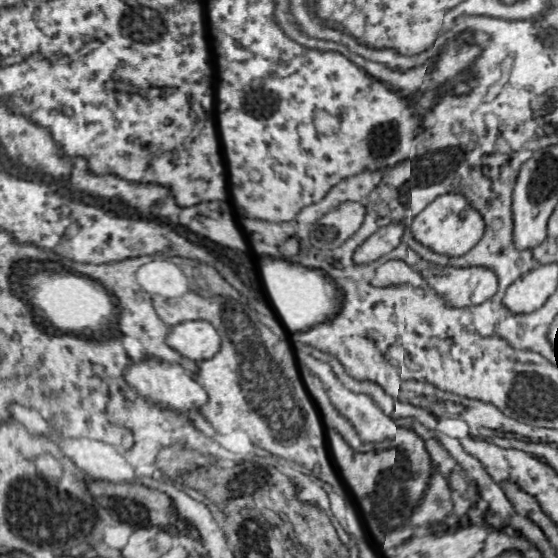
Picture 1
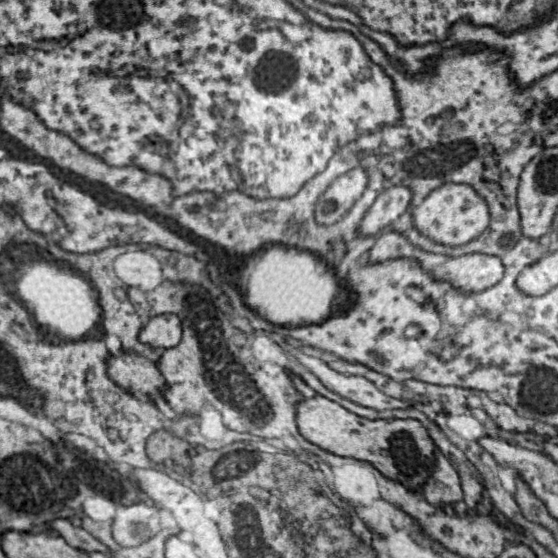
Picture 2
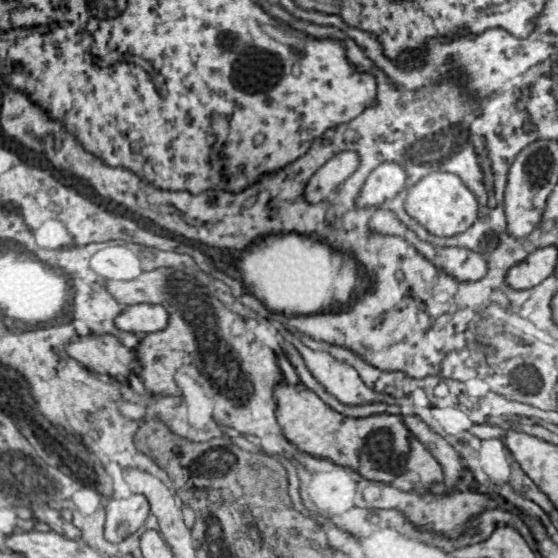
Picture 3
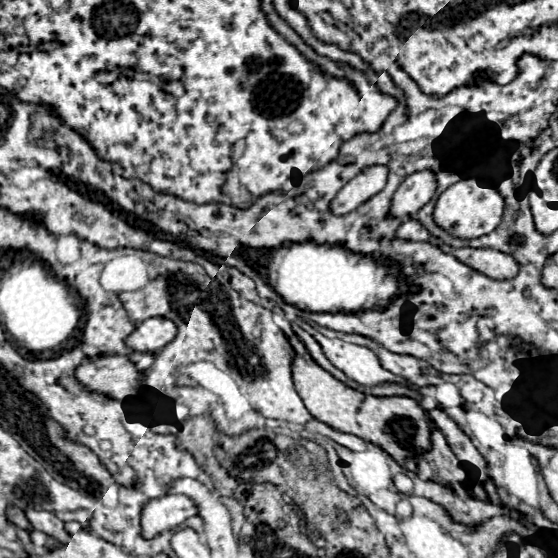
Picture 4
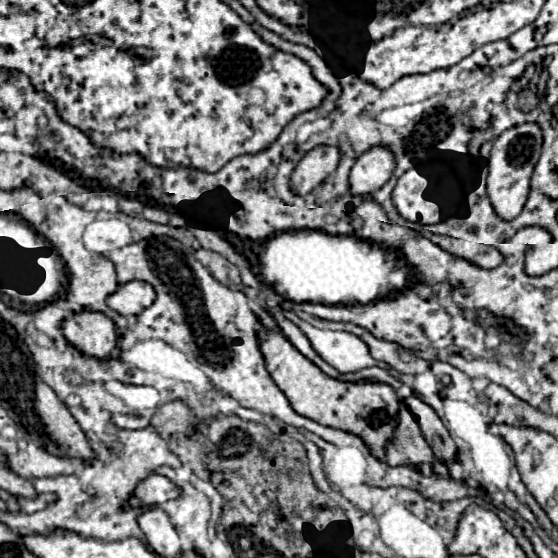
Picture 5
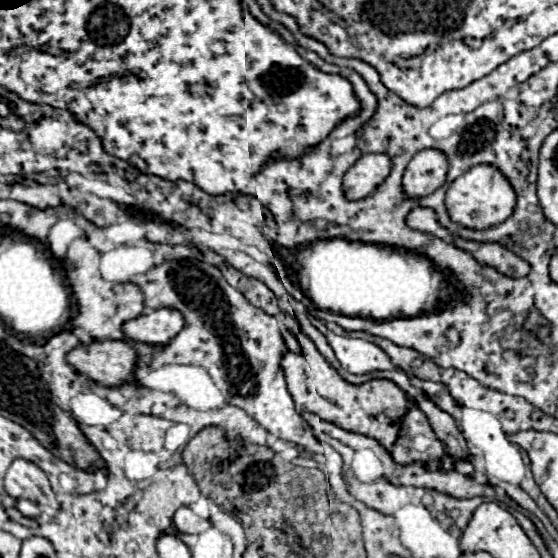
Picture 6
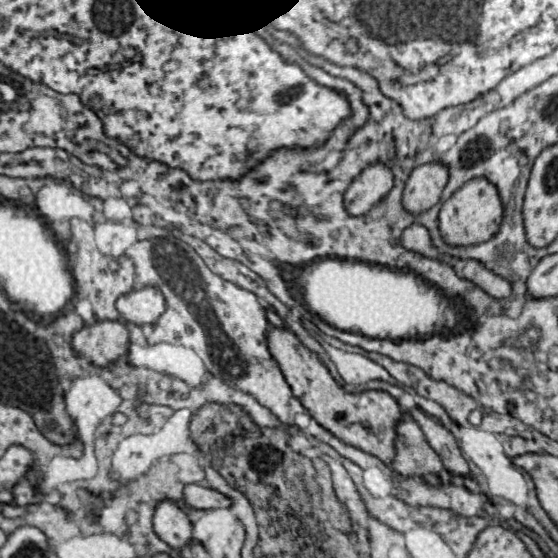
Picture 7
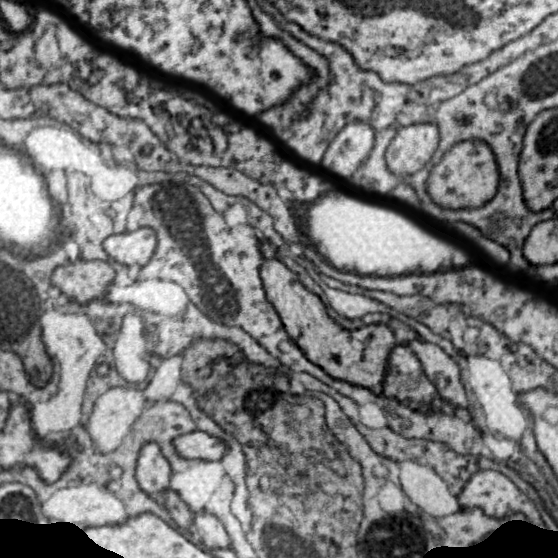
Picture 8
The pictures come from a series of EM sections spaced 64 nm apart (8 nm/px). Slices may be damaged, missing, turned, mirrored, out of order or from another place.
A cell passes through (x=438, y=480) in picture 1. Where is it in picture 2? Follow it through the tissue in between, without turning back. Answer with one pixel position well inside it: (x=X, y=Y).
(x=444, y=488)

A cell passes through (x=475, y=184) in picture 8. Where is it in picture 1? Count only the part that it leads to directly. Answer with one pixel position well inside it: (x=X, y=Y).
(x=448, y=223)

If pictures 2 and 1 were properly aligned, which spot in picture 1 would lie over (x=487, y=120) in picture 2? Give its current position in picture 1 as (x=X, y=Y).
(x=488, y=113)

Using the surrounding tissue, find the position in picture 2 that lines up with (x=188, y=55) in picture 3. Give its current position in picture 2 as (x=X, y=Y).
(x=213, y=60)

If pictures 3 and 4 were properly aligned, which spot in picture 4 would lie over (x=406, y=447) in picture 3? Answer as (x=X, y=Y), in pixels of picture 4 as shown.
(x=434, y=445)

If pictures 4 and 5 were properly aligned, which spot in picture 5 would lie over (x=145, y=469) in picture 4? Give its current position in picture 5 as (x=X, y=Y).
(x=115, y=455)

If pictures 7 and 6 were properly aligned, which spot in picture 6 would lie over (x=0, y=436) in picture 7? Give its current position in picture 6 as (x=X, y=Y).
(x=2, y=443)

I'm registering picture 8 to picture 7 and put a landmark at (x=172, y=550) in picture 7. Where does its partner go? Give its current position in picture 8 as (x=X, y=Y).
(x=154, y=507)

